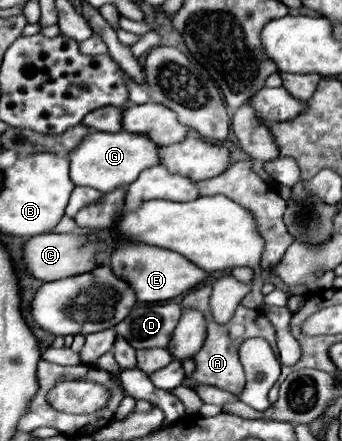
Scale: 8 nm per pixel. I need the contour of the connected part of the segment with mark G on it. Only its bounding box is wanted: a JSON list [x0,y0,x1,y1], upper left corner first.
[70,131,160,193]

